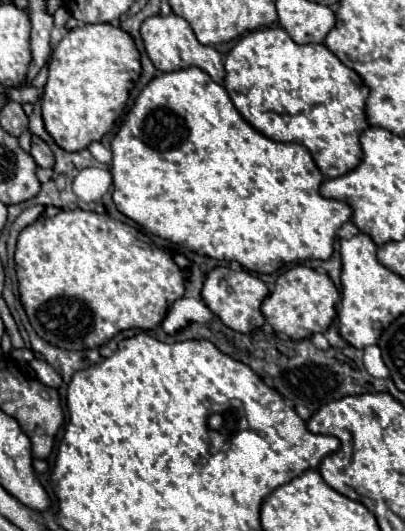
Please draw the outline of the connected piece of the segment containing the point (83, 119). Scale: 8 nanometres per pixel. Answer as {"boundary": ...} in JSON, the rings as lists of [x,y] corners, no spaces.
{"boundary":[[[111,24],[71,28],[51,52],[49,74],[41,96],[45,130],[67,152],[79,152],[91,142],[101,140],[121,116],[139,74],[139,52],[125,30]]]}

